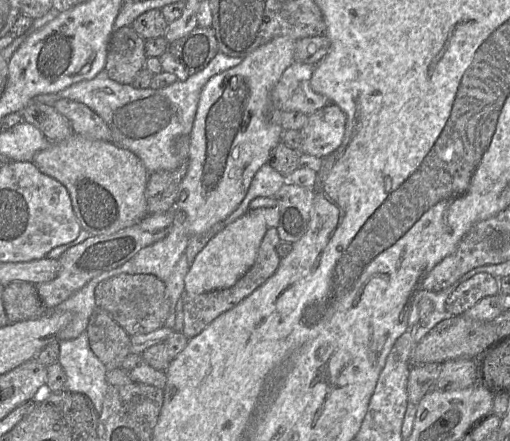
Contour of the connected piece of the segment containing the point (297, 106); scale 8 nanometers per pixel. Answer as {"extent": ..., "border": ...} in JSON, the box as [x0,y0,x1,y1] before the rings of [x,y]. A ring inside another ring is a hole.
{"extent":[271,63,332,116],"border":[[[292,63],[285,69],[271,91],[271,101],[282,112],[300,112],[307,116],[332,104],[330,100],[313,91],[310,80],[316,65]]]}

